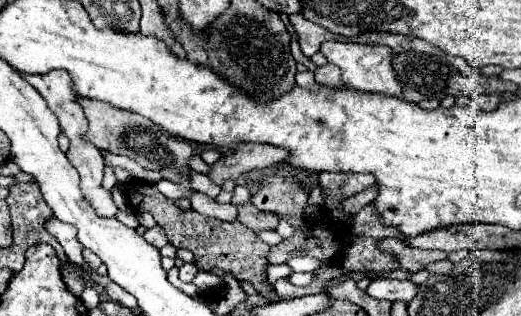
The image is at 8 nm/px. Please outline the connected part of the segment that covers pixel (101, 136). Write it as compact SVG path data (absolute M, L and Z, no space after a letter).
M77 97L77 101L83 107L87 123L89 123L87 133L83 137L89 143L93 143L97 149L107 149L115 155L131 157L141 167L161 171L167 181L173 181L179 185L189 185L187 159L193 155L193 147L187 141L177 139L173 135L167 135L167 131L163 131L161 127L157 127L155 123L151 123L149 119L145 119L137 113L123 111L123 109L111 107L109 103L93 101L93 99L85 99L85 97Z

